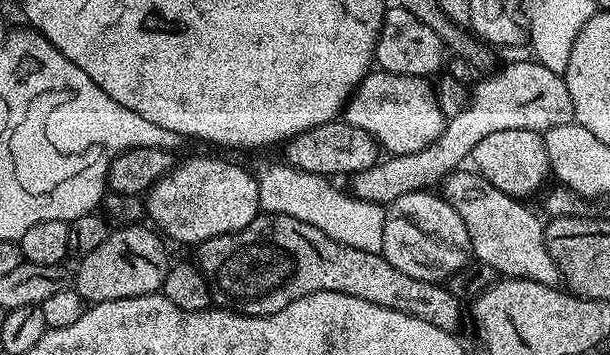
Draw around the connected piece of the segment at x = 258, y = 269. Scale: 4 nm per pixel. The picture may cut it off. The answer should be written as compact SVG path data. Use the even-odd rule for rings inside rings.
M261 212L236 233L201 241L198 252L199 267L214 286L215 292L233 301L228 303L248 317L274 315L282 311L282 307L290 307L294 299L302 299L318 291L334 291L354 295L354 299L366 299L366 303L378 303L378 307L390 307L390 311L402 311L414 319L423 319L434 327L442 327L442 331L450 334L455 334L460 325L461 298L455 297L443 284L414 279L392 267L381 254L346 247L346 243L338 243L330 239L330 235L322 235L318 227L310 227L310 223L302 223L302 219L294 219L290 215Z

